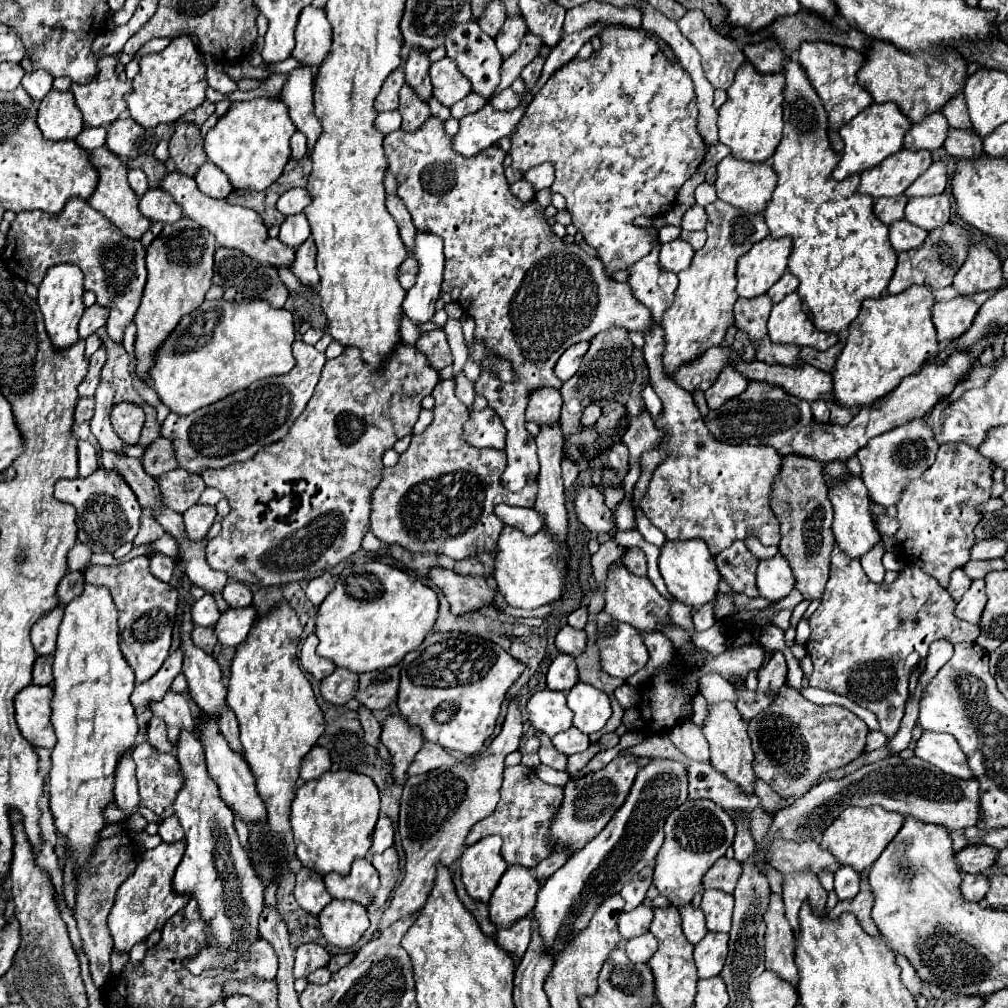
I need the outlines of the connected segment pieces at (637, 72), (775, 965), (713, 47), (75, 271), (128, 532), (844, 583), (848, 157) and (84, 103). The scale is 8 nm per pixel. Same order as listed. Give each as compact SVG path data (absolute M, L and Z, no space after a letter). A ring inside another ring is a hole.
M605 27L599 35L601 39L601 49L593 51L593 55L589 59L571 59L567 65L563 65L533 97L531 105L525 109L525 119L521 119L521 123L517 125L517 133L511 137L511 159L513 159L513 169L527 173L529 169L549 161L553 165L563 165L563 173L555 175L555 181L551 185L553 193L561 193L567 201L567 211L571 213L571 221L577 227L577 231L581 231L581 235L585 237L585 243L593 249L597 249L597 257L601 257L603 265L605 265L605 273L609 277L613 277L613 273L621 271L621 269L629 269L633 263L637 263L637 259L645 257L653 245L657 243L657 229L655 227L637 227L633 225L635 217L661 217L665 215L677 199L677 193L681 189L681 185L697 171L697 167L703 163L703 157L707 153L705 141L701 139L699 131L697 131L697 97L693 91L693 79L691 75L683 69L683 65L679 63L679 59L675 57L673 61L665 55L663 47L659 45L659 39L655 35L649 35L643 27Z
M771 893L769 907L767 907L763 919L765 919L765 925L767 925L767 931L765 931L765 967L769 971L775 971L777 975L781 975L791 985L797 985L797 967L793 963L793 943L795 943L795 937L793 937L793 929L789 927L787 919L785 919L785 907L783 907L781 895Z
M687 11L681 19L679 19L679 29L681 33L695 45L695 49L699 51L701 55L701 65L703 65L703 71L705 71L705 77L709 79L709 83L715 87L715 89L729 89L729 85L733 83L733 77L735 77L735 71L737 67L745 61L745 55L743 51L739 49L739 45L717 33L713 27L711 27L711 21L707 17L703 17L701 11Z
M57 265L51 267L43 279L43 283L39 285L39 297L37 297L37 305L45 317L45 329L49 333L49 339L53 343L53 347L57 351L61 349L69 349L71 345L75 345L75 341L79 339L77 335L77 325L79 319L85 311L83 307L83 273L79 271L79 267L75 265Z
M99 467L89 477L59 479L55 483L55 497L59 501L71 503L77 509L77 539L93 553L113 553L123 543L133 541L133 537L137 535L141 505L137 503L135 493L129 491L125 479L121 479L121 475L117 475L115 471L105 471L103 467Z
M833 545L831 575L827 581L827 589L821 597L821 605L809 619L811 637L805 643L805 649L815 665L809 685L837 695L845 695L853 699L857 705L873 711L879 719L881 731L887 737L893 737L899 729L905 703L909 697L907 687L911 669L905 667L905 659L909 657L909 653L917 653L919 661L923 661L929 645L937 639L947 639L949 643L961 643L961 641L975 641L979 635L977 625L957 619L953 611L955 611L955 601L949 597L949 593L919 567L907 565L901 571L901 577L897 577L893 583L875 585L867 579L857 559L849 559L849 555L845 555L841 549Z
M885 103L885 105L869 105L865 111L861 111L857 117L853 117L847 125L841 127L841 139L845 143L841 161L833 169L833 177L837 181L843 181L845 177L853 173L863 173L869 167L879 165L885 157L893 155L903 147L903 135L909 129L911 121L899 111L895 103Z
M115 55L101 57L97 59L97 75L91 83L71 85L75 103L81 109L85 123L91 127L107 127L127 111L125 95L131 91L131 85L117 77L115 65Z

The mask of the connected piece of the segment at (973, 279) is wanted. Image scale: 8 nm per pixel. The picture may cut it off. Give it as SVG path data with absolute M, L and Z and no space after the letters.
M985 243L971 245L963 267L957 271L953 279L953 287L957 289L959 295L965 297L973 297L975 293L983 293L983 291L1001 289L1003 271L997 253Z

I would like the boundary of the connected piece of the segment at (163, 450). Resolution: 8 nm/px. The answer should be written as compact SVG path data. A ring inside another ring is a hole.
M159 437L155 439L143 453L143 467L145 471L151 475L151 477L159 477L167 471L173 471L177 469L177 461L175 461L175 455L173 455L173 449L171 449L171 441L165 439L165 437Z

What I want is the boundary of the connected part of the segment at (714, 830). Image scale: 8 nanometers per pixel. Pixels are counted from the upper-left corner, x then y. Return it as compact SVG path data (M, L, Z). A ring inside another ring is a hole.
M697 799L677 807L665 821L665 841L655 857L653 883L659 895L667 897L673 905L689 905L691 899L703 889L703 875L707 869L725 855L735 837L733 819L713 801Z

